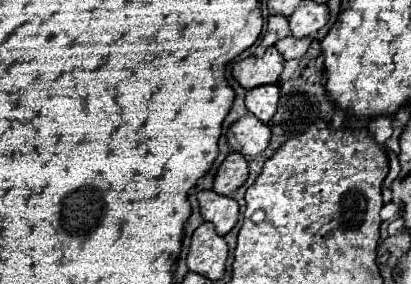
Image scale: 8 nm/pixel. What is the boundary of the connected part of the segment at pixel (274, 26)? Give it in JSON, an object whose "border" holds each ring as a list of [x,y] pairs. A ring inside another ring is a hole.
{"border":[[[270,16],[268,18],[268,26],[266,26],[266,32],[256,48],[256,56],[262,56],[266,52],[266,48],[274,46],[280,38],[288,36],[290,34],[290,28],[288,28],[288,18],[286,16]]]}

